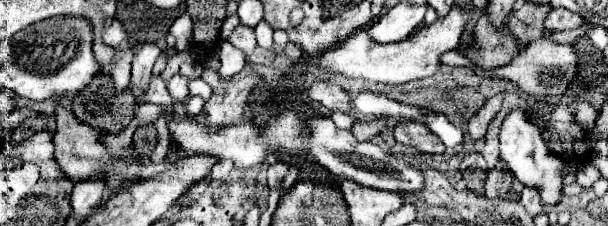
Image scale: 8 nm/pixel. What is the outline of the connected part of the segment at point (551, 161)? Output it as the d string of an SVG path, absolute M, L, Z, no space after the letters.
M514 108L506 114L502 126L500 126L500 158L506 162L508 170L514 172L514 176L532 188L540 188L540 196L544 204L556 204L562 194L562 160L546 148L540 128L530 120L530 116L522 108Z

